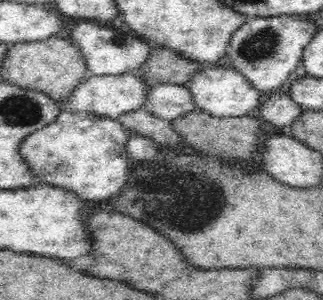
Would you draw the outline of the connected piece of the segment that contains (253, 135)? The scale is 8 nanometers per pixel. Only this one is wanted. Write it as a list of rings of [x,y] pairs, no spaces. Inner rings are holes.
[[[200,110],[170,120],[172,128],[180,134],[184,145],[189,149],[207,152],[214,156],[220,155],[224,159],[228,157],[249,159],[250,164],[255,163],[262,122],[259,118],[252,118],[248,114],[236,118],[218,118]]]

